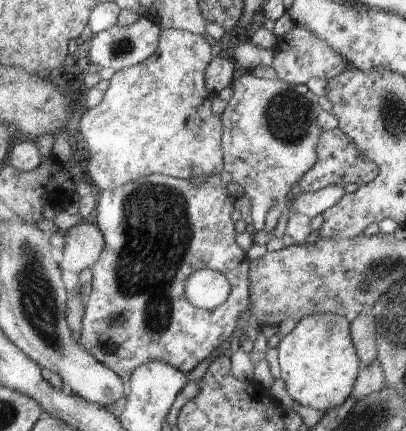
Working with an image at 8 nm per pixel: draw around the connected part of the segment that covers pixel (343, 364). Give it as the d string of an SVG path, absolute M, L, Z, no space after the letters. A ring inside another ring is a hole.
M332 313L305 317L280 340L277 349L282 367L281 378L291 398L300 405L325 413L341 407L353 394L362 362L348 317Z

